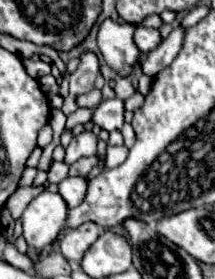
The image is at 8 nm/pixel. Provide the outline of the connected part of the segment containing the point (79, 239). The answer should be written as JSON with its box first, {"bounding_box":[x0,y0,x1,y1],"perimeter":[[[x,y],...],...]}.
{"bounding_box":[60,222,102,262],"perimeter":[[[84,222],[78,228],[70,228],[60,240],[60,252],[66,260],[80,262],[80,256],[90,248],[90,244],[102,234],[102,228],[94,222]]]}

